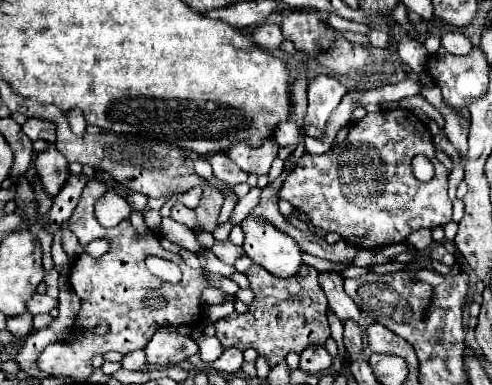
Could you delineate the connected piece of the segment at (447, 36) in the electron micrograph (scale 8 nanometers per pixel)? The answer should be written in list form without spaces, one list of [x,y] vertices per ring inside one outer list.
[[[444,32],[442,34],[442,46],[456,56],[466,56],[472,52],[472,42],[460,34],[460,32]]]

